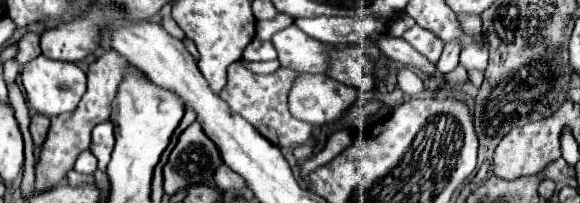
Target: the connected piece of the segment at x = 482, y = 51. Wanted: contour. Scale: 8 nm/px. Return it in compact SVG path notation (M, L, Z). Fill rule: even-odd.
M467 45L461 51L461 65L469 69L485 69L489 59L489 47L487 45Z

